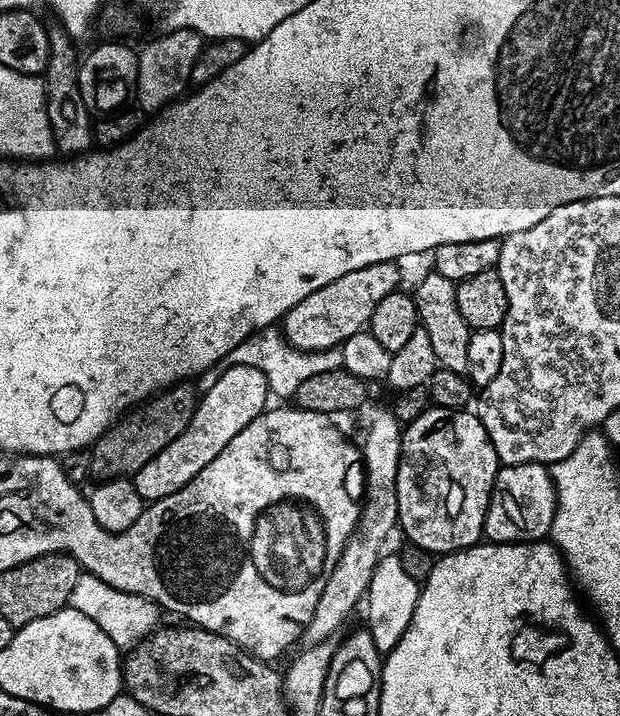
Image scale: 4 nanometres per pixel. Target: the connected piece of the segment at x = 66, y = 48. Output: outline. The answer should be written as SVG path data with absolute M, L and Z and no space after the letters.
M52 26L48 28L48 41L50 42L50 58L48 59L46 70L42 74L44 82L44 109L50 122L53 145L55 145L59 151L61 148L61 150L64 151L61 153L63 153L65 157L71 158L81 155L93 147L94 137L92 135L92 125L94 120L80 93L80 64L78 63L78 56L76 60L76 48L72 45L75 44L73 37L69 36L63 28Z

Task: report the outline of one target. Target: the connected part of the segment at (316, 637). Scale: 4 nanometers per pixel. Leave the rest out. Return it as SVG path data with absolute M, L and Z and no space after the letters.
M395 411L380 412L368 424L368 433L362 444L362 471L364 482L362 485L362 503L360 516L352 527L350 538L334 566L330 570L330 578L326 580L326 590L318 598L314 606L314 618L306 626L302 637L305 645L325 643L343 624L344 619L356 608L356 603L365 599L370 578L374 574L374 566L379 562L385 551L384 543L388 540L392 528L398 524L398 466L400 465L400 437L402 425L396 419Z

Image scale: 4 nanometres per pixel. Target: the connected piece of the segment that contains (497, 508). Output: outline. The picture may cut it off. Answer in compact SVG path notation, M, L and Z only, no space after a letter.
M506 464L496 473L484 523L485 541L494 544L530 544L552 531L556 513L556 487L552 473L542 464Z

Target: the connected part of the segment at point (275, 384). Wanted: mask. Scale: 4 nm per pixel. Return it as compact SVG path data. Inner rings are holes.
M275 327L264 328L261 332L256 332L250 338L246 338L226 358L222 358L216 363L217 373L225 372L234 366L254 366L254 370L262 370L266 374L269 393L273 397L288 396L295 397L298 386L306 382L306 378L311 378L314 374L322 374L326 370L334 370L342 365L342 354L339 348L328 348L324 352L299 352L297 348L289 346L288 341Z

